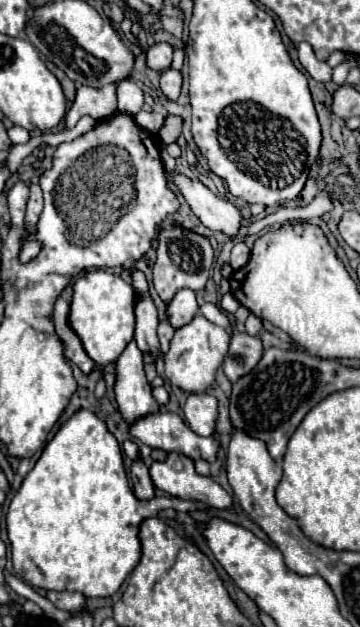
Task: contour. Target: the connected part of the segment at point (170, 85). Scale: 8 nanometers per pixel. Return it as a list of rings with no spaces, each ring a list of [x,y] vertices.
[[[169,68],[161,74],[161,92],[171,100],[177,102],[179,94],[181,94],[181,72]]]

